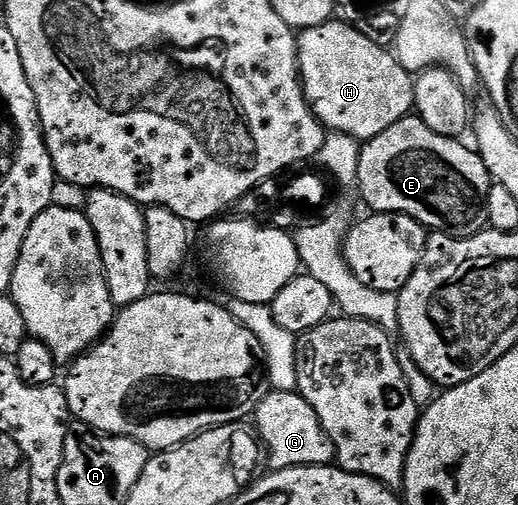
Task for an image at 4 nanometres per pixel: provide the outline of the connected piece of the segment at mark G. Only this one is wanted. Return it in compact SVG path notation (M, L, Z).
M271 390L259 402L255 413L255 431L267 453L270 469L323 468L337 459L337 451L319 420L319 414L301 397L301 393Z

